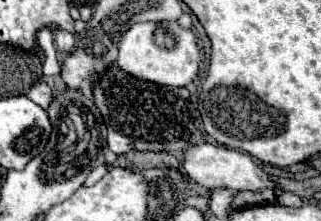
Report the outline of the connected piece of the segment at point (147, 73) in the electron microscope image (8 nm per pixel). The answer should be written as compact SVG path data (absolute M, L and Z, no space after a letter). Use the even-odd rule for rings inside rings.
M174 21L164 23L136 23L130 27L118 45L118 67L142 81L152 81L158 85L170 85L170 87L184 87L192 81L190 71L200 69L200 51L194 41L194 33L190 29L182 29ZM138 55L138 57L132 57Z

